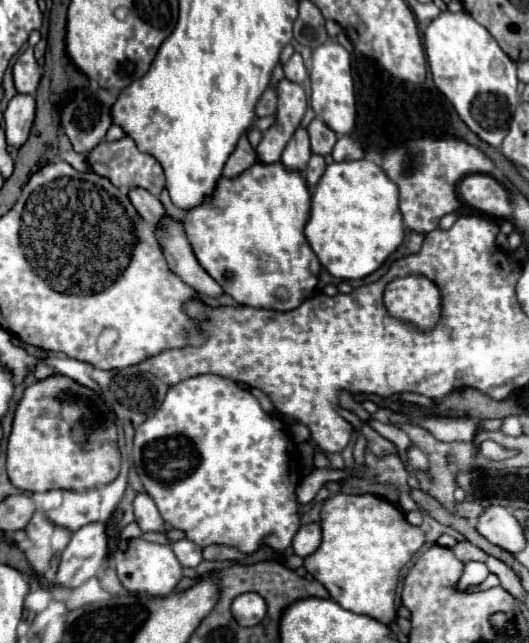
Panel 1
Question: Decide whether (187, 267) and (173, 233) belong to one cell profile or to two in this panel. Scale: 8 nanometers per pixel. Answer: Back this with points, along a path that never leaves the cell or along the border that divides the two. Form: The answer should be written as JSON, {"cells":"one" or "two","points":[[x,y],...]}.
{"cells":"one","points":[[181,250]]}

